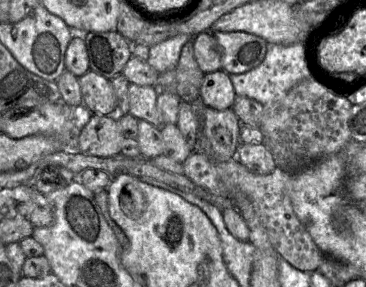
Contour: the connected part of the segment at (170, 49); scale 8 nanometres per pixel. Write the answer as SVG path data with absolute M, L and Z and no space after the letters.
M186 34L176 35L150 47L148 64L159 73L174 70L178 64L182 47L192 39Z

